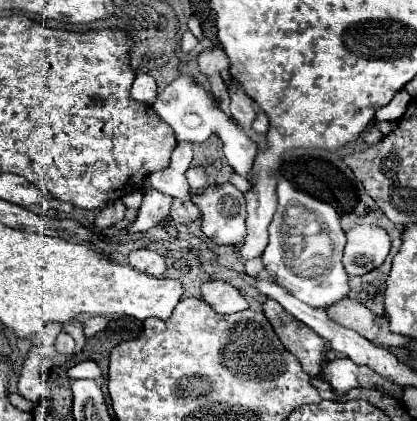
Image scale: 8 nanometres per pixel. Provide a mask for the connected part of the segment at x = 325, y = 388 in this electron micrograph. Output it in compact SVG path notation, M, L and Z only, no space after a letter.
M314 377L312 381L314 381L314 387L318 389L318 393L320 393L322 399L334 399L334 391L332 391L330 383L326 383L322 377Z

